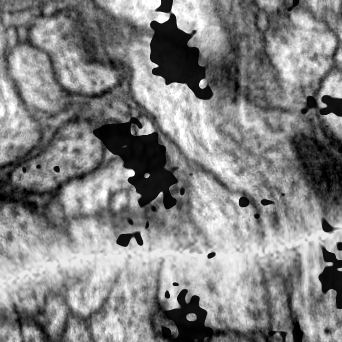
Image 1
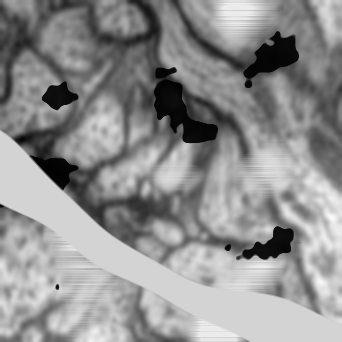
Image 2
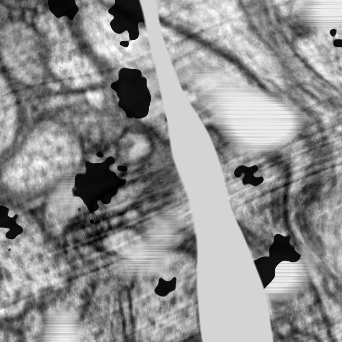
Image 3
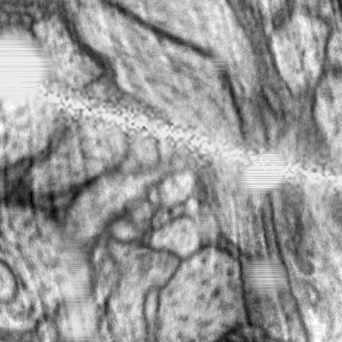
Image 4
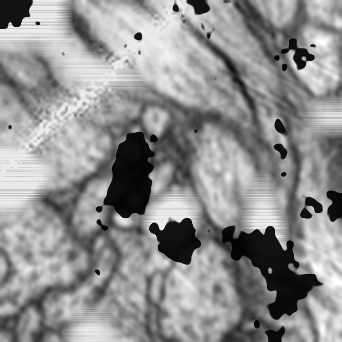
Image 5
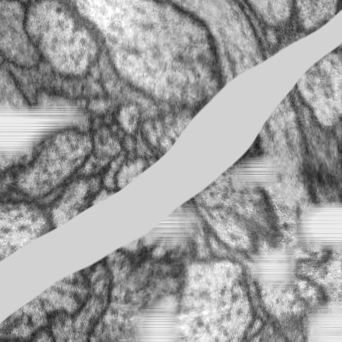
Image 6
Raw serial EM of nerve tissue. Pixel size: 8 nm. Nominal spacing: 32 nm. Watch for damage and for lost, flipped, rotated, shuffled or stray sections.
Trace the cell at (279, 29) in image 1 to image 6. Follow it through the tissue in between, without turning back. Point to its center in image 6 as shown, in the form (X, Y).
(323, 84)

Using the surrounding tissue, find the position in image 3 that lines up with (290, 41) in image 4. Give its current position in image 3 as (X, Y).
(319, 48)

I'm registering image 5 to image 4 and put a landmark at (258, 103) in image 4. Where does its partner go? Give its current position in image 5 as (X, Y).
(274, 98)

